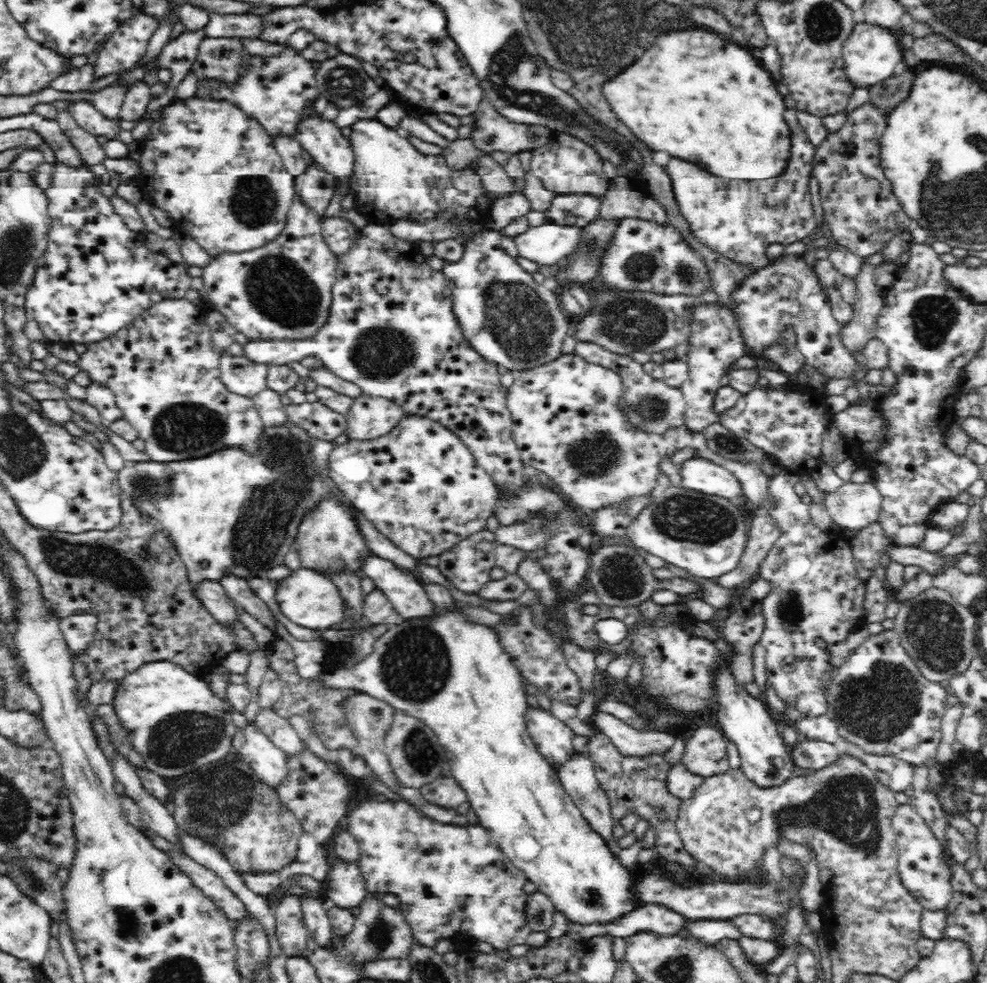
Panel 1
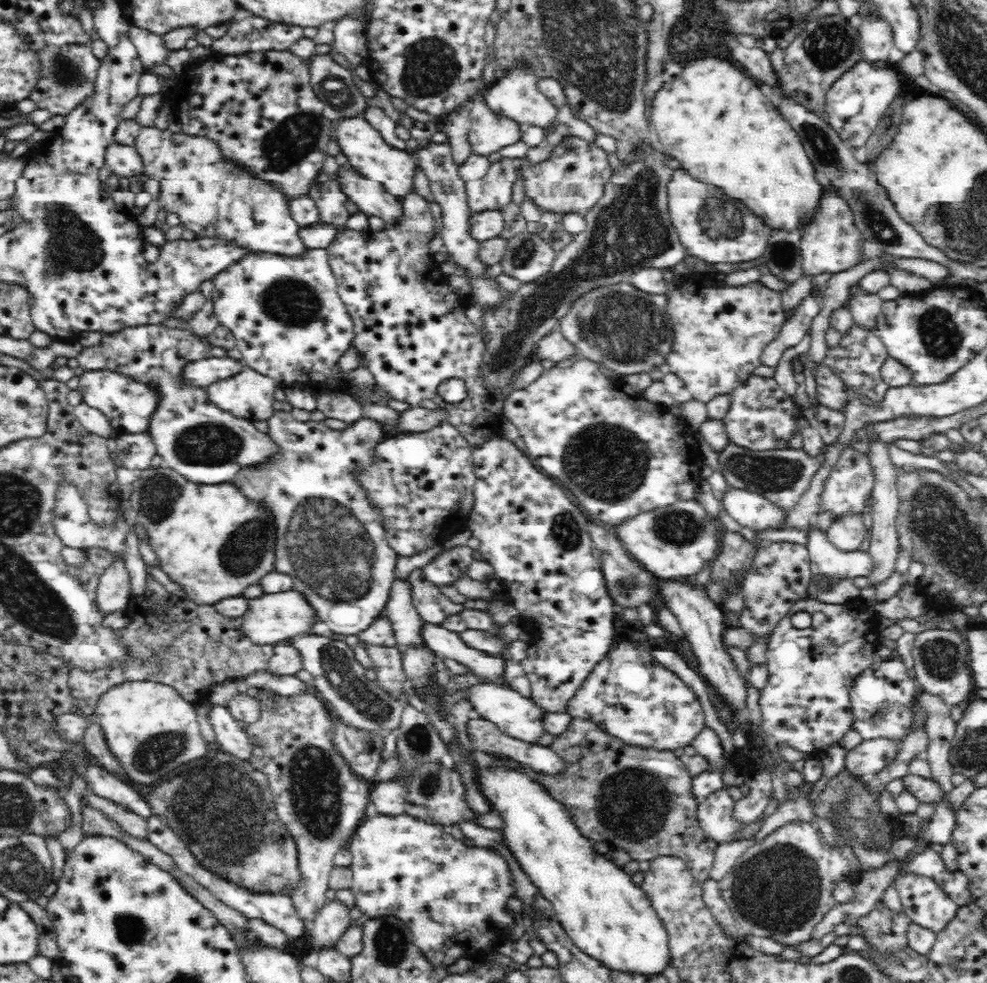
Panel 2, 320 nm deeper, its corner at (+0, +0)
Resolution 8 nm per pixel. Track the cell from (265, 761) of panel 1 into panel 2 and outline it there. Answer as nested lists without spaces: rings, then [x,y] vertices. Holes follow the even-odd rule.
[[[210,705],[207,716],[214,727],[216,748],[249,762],[252,758],[252,741],[246,730],[240,728],[229,707]]]

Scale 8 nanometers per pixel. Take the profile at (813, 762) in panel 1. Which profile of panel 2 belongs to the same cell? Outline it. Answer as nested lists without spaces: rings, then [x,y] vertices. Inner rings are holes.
[[[886,738],[863,740],[856,748],[846,751],[843,768],[853,776],[871,776],[894,760],[898,744]]]

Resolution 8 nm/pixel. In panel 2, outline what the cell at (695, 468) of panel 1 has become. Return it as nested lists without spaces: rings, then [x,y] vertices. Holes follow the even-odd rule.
[[[732,485],[724,490],[720,504],[721,509],[726,510],[742,527],[754,532],[779,529],[785,515],[762,495]]]

